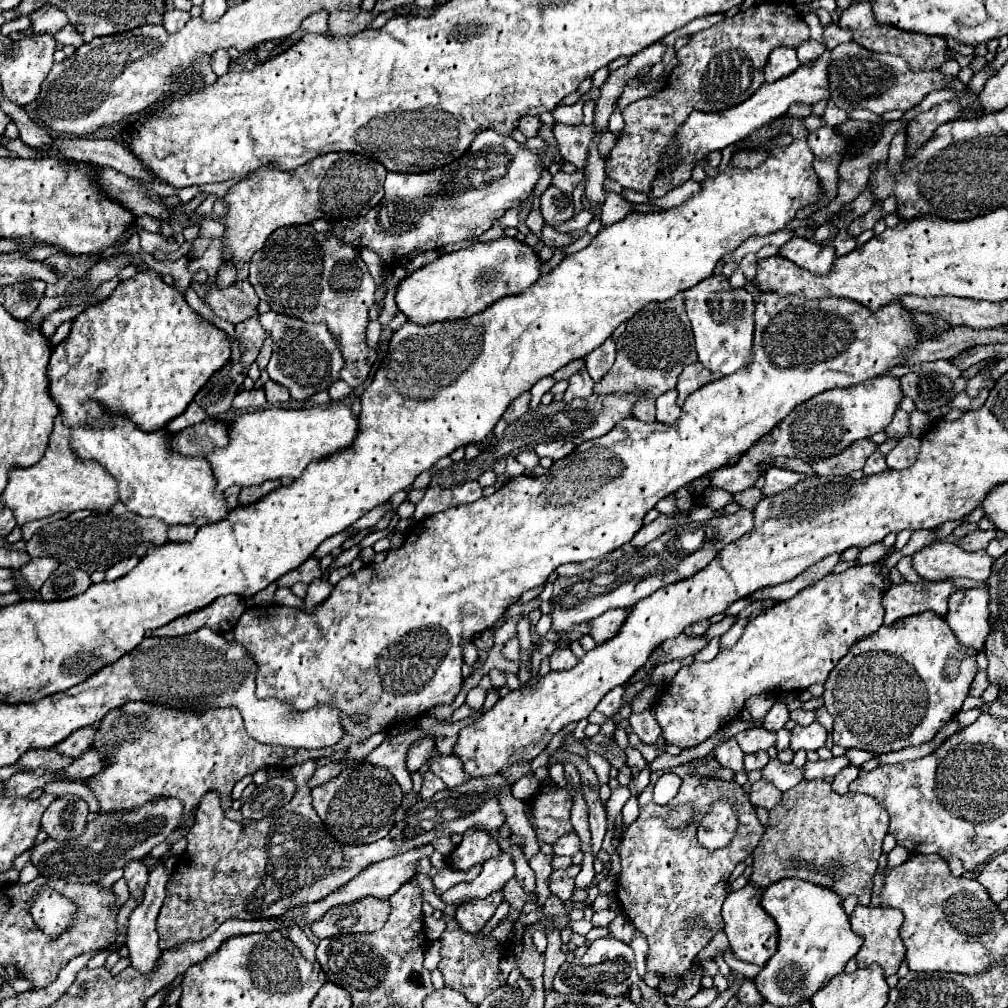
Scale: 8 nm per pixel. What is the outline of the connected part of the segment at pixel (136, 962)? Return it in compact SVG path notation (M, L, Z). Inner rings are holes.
M166 855L160 859L160 865L156 865L156 869L150 871L150 877L148 877L148 885L144 889L144 897L142 901L138 903L138 907L130 913L128 917L128 933L126 933L126 947L130 951L130 963L132 967L136 967L140 973L148 973L150 969L154 969L154 963L156 959L162 955L160 947L158 947L158 935L156 935L156 917L158 917L158 911L162 907L162 901L166 897L166 883L170 879L164 863L166 863Z

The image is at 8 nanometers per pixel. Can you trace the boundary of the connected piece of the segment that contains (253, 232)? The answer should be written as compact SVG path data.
M328 153L294 171L258 169L224 195L224 203L228 205L228 213L220 217L226 227L220 237L224 259L232 261L236 269L242 267L284 225L302 225L314 219L342 221L366 215L384 197L386 173L382 163L358 153Z

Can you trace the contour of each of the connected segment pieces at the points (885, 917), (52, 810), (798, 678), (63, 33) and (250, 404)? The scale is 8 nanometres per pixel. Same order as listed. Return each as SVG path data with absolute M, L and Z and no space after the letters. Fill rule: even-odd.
M858 905L854 909L854 913L850 915L850 923L852 923L852 931L856 935L860 935L864 939L864 945L862 949L856 953L856 963L858 967L868 967L872 963L878 963L884 971L886 977L894 975L900 967L900 963L904 961L904 945L902 945L902 939L898 935L898 929L904 921L904 915L896 909L884 909L884 907L864 907L864 905Z
M76 795L56 799L42 815L42 829L56 841L68 841L84 833L88 821L88 803Z
M856 565L840 575L832 573L830 577L820 579L816 585L800 591L790 601L776 603L772 609L754 617L746 625L738 643L730 649L722 649L710 663L694 661L692 665L682 667L664 689L660 701L650 707L664 731L666 743L678 745L680 749L692 749L712 737L720 727L734 721L742 713L746 699L752 695L784 695L804 691L812 683L824 683L830 669L834 669L840 657L844 657L852 641L874 633L882 625L884 609L880 595L886 587L888 581L882 577L880 569L872 565Z
M64 27L64 29L60 29L58 33L56 33L56 37L54 37L56 41L60 41L62 45L72 45L72 47L80 47L82 43L84 43L84 39L82 39L82 35L80 33L76 33L76 29L74 27Z
M244 389L238 391L236 397L232 399L232 409L258 409L266 405L266 397L264 397L264 389Z

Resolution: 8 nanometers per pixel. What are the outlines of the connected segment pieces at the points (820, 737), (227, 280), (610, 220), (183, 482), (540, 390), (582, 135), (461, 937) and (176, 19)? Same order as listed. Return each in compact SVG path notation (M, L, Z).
M814 721L814 723L810 723L810 725L806 725L806 727L802 727L802 725L796 725L794 729L792 729L792 733L790 733L790 747L792 747L792 751L800 751L800 749L804 749L804 751L810 751L810 749L820 749L820 747L824 747L824 741L826 741L826 729L818 723L818 721Z
M222 263L222 267L220 267L218 273L216 273L214 285L216 285L218 289L224 289L224 287L230 285L232 281L236 281L236 269L234 269L232 265L228 265L228 263Z
M607 191L604 207L602 207L602 215L600 215L602 227L614 225L616 221L622 221L624 217L632 215L634 211L636 211L636 209L634 209L634 203L626 201L626 199L624 199L622 195L618 195L618 193Z
M118 419L114 427L74 427L72 429L72 447L82 459L94 459L112 477L118 481L120 489L120 501L128 507L128 511L144 515L144 517L158 517L166 521L166 525L212 525L218 521L224 521L230 515L228 503L224 499L224 493L216 493L216 477L212 473L212 467L208 465L206 459L196 459L196 457L180 457L178 453L160 449L160 443L168 443L168 433L154 431L146 433L140 431L132 421Z
M552 376L545 377L539 380L533 387L530 389L531 401L529 404L529 409L535 409L541 402L542 396L548 392L553 385L555 380Z
M554 125L554 137L558 141L558 149L564 161L576 165L576 169L584 169L586 151L592 143L592 127L590 125Z
M446 913L442 919L446 922L446 929L440 937L440 963L438 969L444 977L446 987L452 987L460 993L464 993L464 997L472 1003L472 1005L480 1005L480 1001L484 1001L484 997L488 997L488 993L492 993L494 989L498 989L502 985L500 981L500 961L506 957L502 955L510 943L510 933L514 929L514 921L510 921L508 917L502 919L498 923L498 927L494 927L488 935L480 937L480 935L472 935L468 931L462 931L456 920Z
M174 9L174 11L168 11L166 15L164 15L164 29L168 31L168 33L176 33L178 29L182 29L184 25L186 25L186 21L190 19L190 13L188 11L178 11L178 9Z

